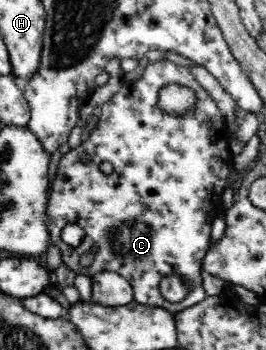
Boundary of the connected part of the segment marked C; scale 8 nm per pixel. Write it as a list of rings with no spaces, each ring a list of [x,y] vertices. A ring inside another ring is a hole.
[[[167,59],[153,63],[145,61],[142,67],[144,72],[141,77],[137,78],[135,82],[122,80],[122,87],[119,92],[115,93],[106,103],[101,105],[102,113],[98,123],[93,132],[89,134],[89,139],[84,142],[84,153],[87,154],[89,161],[83,162],[81,160],[79,150],[69,149],[57,165],[57,174],[60,179],[56,180],[50,188],[49,206],[47,206],[47,227],[49,227],[49,238],[51,242],[57,245],[61,251],[62,262],[77,275],[86,275],[91,278],[95,274],[98,274],[98,272],[117,272],[123,279],[131,283],[134,300],[139,304],[163,307],[171,314],[177,314],[177,312],[181,312],[181,310],[185,310],[185,308],[201,302],[201,300],[207,296],[202,285],[202,264],[204,256],[211,248],[210,232],[213,222],[215,222],[216,218],[223,218],[225,215],[225,210],[221,205],[223,203],[223,191],[225,190],[225,186],[227,186],[227,178],[229,178],[229,174],[231,174],[232,167],[234,166],[234,155],[231,153],[231,149],[229,149],[231,131],[228,128],[225,115],[219,110],[219,107],[216,105],[213,97],[208,93],[208,90],[203,88],[201,83],[197,82],[195,76],[190,72],[189,67],[180,66]],[[169,83],[187,86],[195,91],[197,102],[195,102],[195,108],[193,108],[191,112],[185,112],[185,114],[181,114],[181,116],[174,116],[174,114],[167,114],[159,110],[157,106],[158,94],[160,90]],[[103,162],[110,162],[112,164],[113,172],[111,174],[105,174],[101,171],[99,166],[101,166]],[[66,224],[78,224],[83,228],[85,235],[79,246],[70,246],[61,239],[61,230],[63,230]],[[85,252],[93,252],[94,254],[94,261],[88,267],[81,266],[81,263],[79,263],[81,255],[85,254]],[[165,276],[183,276],[191,283],[191,288],[189,288],[187,296],[185,296],[181,302],[169,302],[163,298],[163,295],[160,293],[160,280],[165,278]]]

